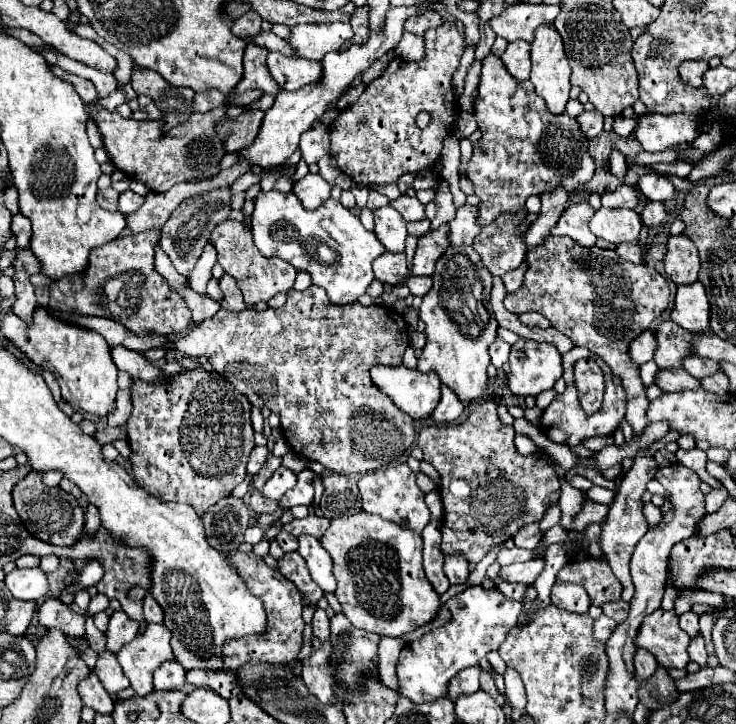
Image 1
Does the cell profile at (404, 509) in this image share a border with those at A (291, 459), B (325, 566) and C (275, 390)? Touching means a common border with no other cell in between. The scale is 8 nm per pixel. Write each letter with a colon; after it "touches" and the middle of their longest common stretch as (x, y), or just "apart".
A: apart
B: apart
C: touches (378, 469)

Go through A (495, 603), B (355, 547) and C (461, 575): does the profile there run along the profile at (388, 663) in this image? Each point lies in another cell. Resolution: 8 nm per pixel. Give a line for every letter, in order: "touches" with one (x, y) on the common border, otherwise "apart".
A: touches (396, 670)
B: touches (390, 636)
C: apart

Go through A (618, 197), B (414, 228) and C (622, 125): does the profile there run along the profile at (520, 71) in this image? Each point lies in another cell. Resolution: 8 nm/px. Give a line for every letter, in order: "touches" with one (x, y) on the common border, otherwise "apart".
A: apart
B: apart
C: apart

